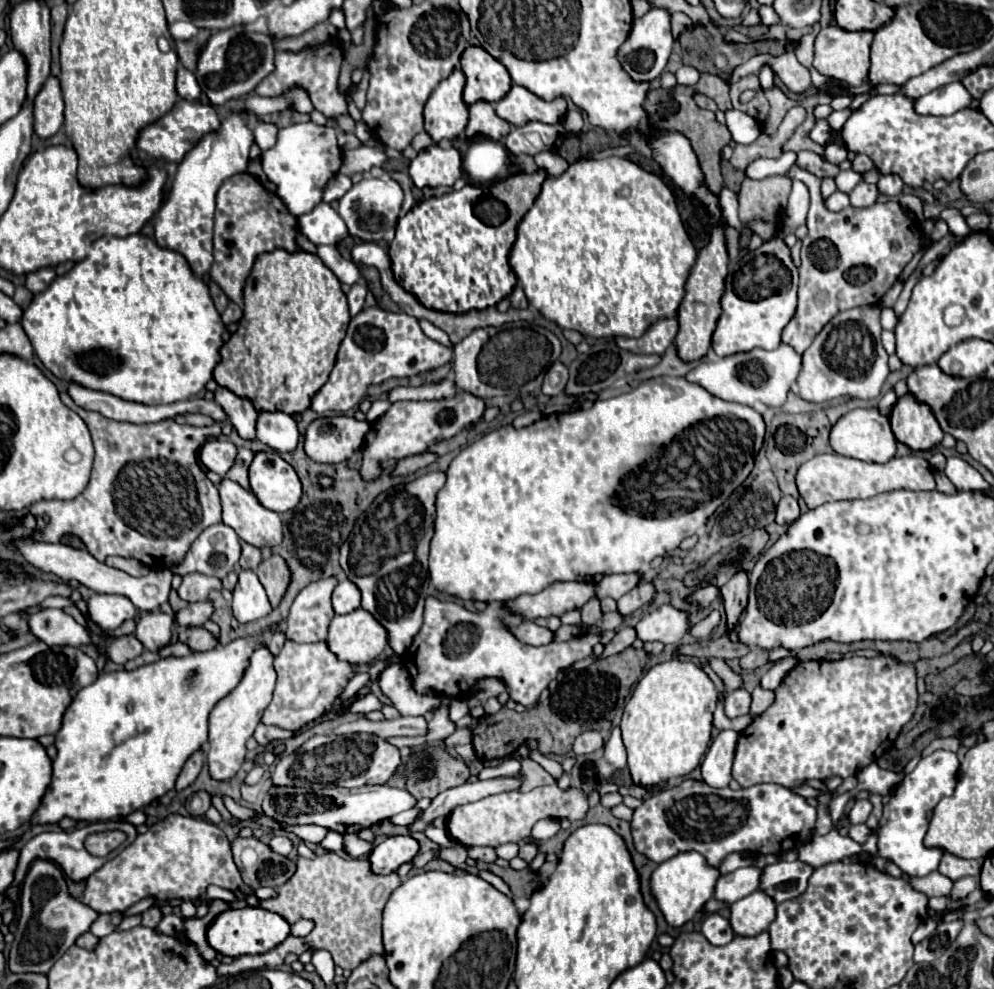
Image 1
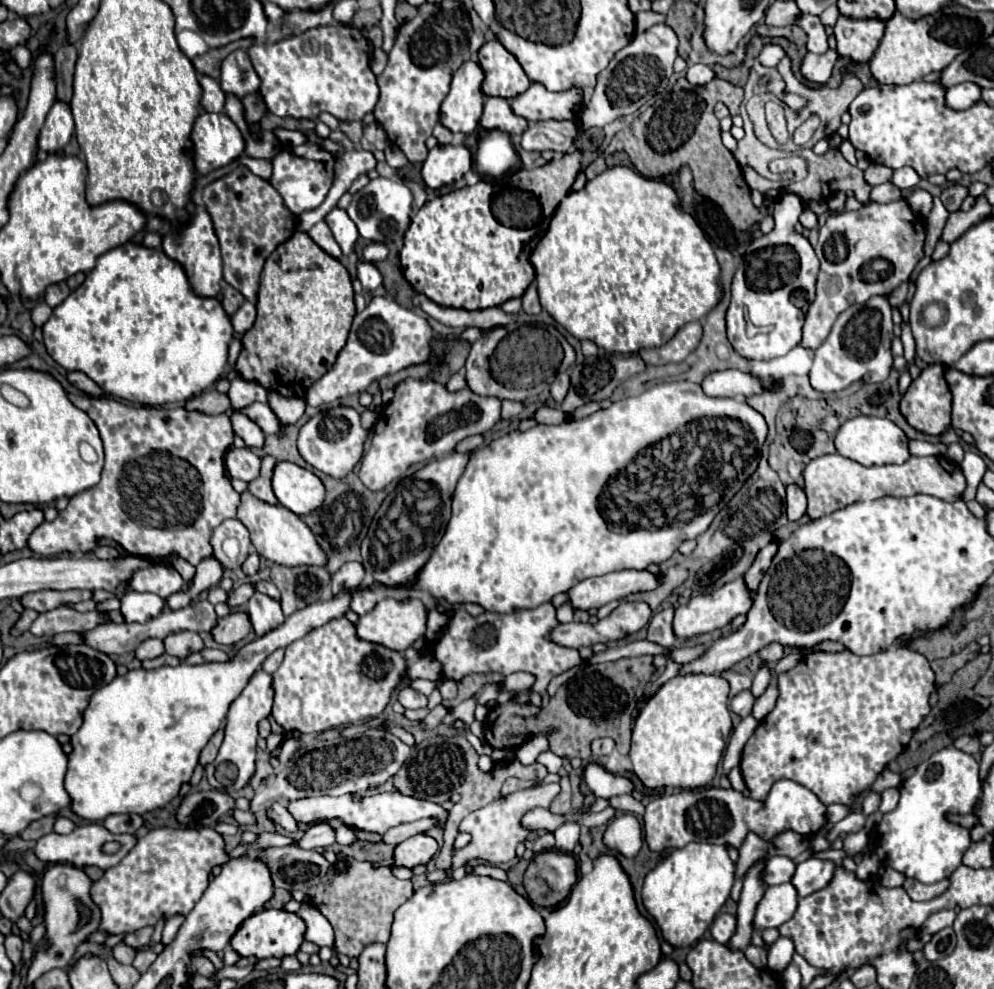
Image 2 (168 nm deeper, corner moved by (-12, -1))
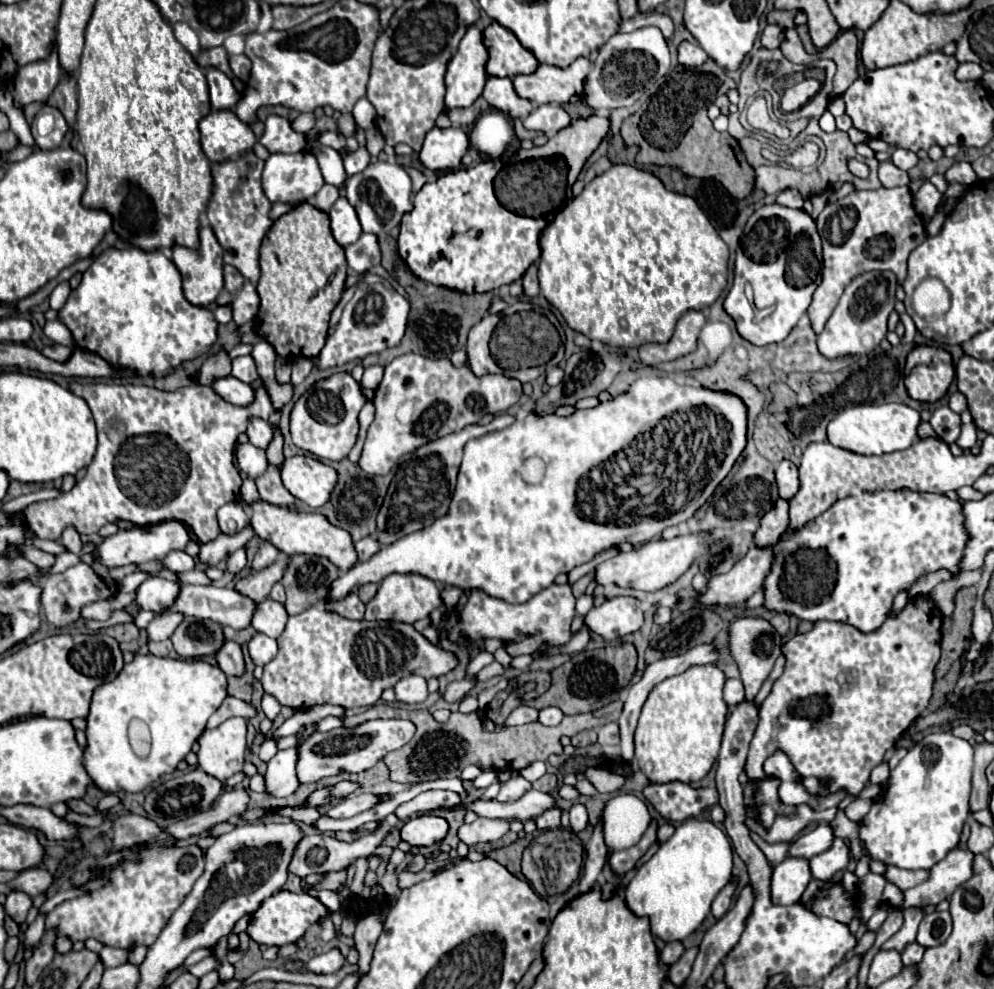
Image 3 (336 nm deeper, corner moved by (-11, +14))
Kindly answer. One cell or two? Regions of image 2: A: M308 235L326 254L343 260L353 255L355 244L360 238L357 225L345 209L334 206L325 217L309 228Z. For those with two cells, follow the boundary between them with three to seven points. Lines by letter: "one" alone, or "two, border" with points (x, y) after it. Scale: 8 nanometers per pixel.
A: two, border (324, 220), (340, 252), (345, 257)

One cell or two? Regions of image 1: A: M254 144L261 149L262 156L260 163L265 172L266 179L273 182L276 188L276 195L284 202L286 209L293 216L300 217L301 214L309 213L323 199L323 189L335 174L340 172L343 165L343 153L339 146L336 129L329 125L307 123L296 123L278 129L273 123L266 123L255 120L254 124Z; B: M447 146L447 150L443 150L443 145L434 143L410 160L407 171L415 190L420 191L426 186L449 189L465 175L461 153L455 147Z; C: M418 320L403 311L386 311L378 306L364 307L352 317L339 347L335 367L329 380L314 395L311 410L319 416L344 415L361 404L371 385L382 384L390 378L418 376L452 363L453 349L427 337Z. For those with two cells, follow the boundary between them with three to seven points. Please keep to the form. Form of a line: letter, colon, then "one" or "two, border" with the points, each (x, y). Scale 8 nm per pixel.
A: two, border (278, 129), (272, 146), (262, 152)
B: one
C: one

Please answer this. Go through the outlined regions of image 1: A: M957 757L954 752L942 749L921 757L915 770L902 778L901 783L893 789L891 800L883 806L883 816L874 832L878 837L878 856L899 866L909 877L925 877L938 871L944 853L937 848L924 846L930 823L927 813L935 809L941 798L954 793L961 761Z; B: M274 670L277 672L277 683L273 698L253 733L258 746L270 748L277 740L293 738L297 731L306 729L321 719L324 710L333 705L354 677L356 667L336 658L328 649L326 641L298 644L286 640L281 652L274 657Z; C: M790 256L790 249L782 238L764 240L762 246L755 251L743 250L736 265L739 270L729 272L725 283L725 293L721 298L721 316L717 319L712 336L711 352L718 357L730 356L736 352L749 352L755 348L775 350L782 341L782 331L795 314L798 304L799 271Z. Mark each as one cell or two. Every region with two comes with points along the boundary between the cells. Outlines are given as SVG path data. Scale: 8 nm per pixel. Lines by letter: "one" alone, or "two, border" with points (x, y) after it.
A: one
B: two, border (260, 723), (278, 725), (281, 728), (296, 731)
C: one

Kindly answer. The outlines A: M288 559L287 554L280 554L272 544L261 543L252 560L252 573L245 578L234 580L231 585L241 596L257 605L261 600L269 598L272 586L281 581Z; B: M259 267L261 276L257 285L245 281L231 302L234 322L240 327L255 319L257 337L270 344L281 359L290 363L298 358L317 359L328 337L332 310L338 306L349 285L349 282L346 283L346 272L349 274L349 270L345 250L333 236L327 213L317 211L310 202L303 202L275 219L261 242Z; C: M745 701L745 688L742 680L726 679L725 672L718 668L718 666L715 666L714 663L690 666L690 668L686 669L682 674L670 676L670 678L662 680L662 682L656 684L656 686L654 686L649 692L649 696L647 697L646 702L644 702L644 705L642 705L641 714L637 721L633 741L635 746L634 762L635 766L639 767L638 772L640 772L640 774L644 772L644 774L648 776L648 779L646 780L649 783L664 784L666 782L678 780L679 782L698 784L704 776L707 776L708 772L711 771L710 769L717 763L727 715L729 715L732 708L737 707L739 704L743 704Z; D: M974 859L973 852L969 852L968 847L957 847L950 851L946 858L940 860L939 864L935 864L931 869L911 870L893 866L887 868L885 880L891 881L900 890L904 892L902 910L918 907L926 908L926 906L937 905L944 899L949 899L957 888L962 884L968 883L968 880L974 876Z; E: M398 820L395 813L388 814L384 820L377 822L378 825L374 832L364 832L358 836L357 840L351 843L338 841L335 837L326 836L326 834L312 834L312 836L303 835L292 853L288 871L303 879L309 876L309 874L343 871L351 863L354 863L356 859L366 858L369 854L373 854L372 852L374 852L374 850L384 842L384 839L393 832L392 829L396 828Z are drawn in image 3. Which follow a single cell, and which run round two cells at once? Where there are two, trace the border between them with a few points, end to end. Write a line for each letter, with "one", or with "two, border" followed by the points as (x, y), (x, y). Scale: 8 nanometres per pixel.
A: two, border (280, 554), (273, 563), (252, 573)
B: two, border (256, 286), (259, 303), (255, 318)
C: two, border (727, 679), (724, 682), (722, 695), (730, 709)
D: two, border (929, 870), (929, 876), (926, 881), (903, 891)
E: one

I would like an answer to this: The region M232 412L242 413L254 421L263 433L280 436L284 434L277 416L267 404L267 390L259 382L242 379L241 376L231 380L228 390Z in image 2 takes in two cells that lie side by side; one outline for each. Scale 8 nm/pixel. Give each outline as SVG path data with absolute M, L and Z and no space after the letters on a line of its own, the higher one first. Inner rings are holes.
M241 376L231 380L228 390L232 408L248 407L251 403L267 403L267 390L259 382L242 379Z
M255 402L248 405L248 407L232 408L232 412L242 413L254 421L263 433L280 436L284 434L284 428L281 427L277 416L267 403Z

